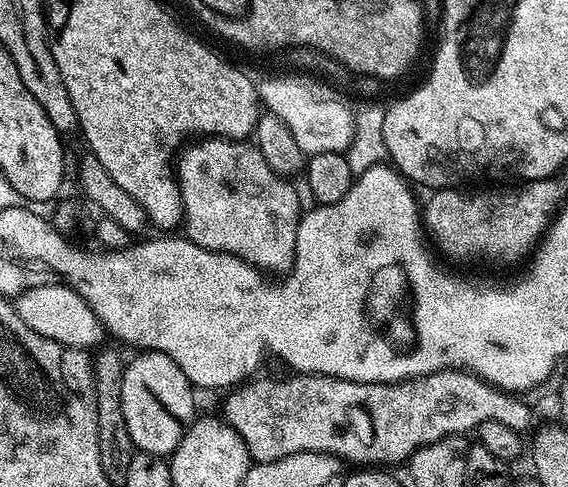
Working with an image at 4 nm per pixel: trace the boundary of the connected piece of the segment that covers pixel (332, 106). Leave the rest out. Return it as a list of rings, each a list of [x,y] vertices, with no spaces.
[[[281,74],[258,80],[258,99],[269,115],[276,117],[296,138],[296,146],[307,157],[325,152],[345,153],[354,133],[354,114],[351,105],[346,105],[341,95],[329,83],[301,74]]]

